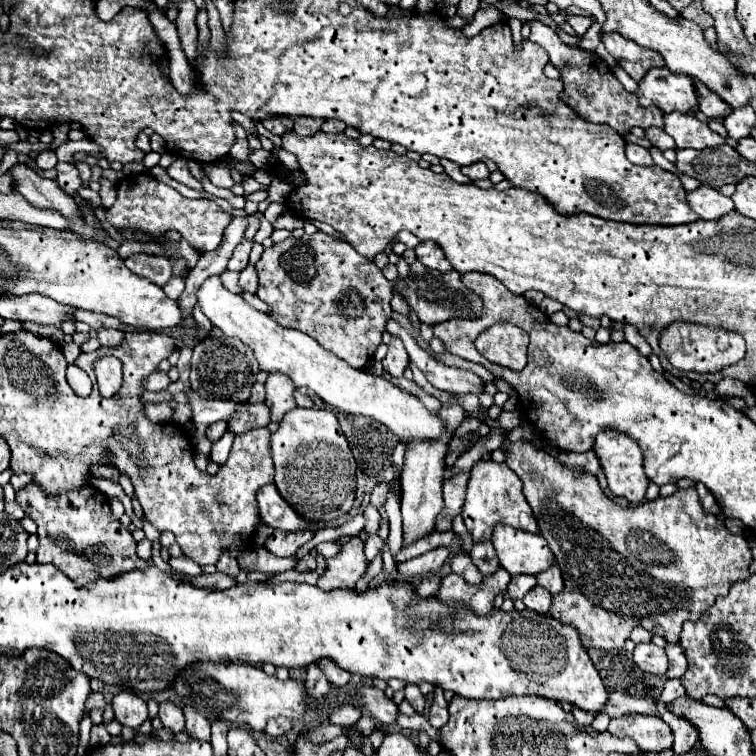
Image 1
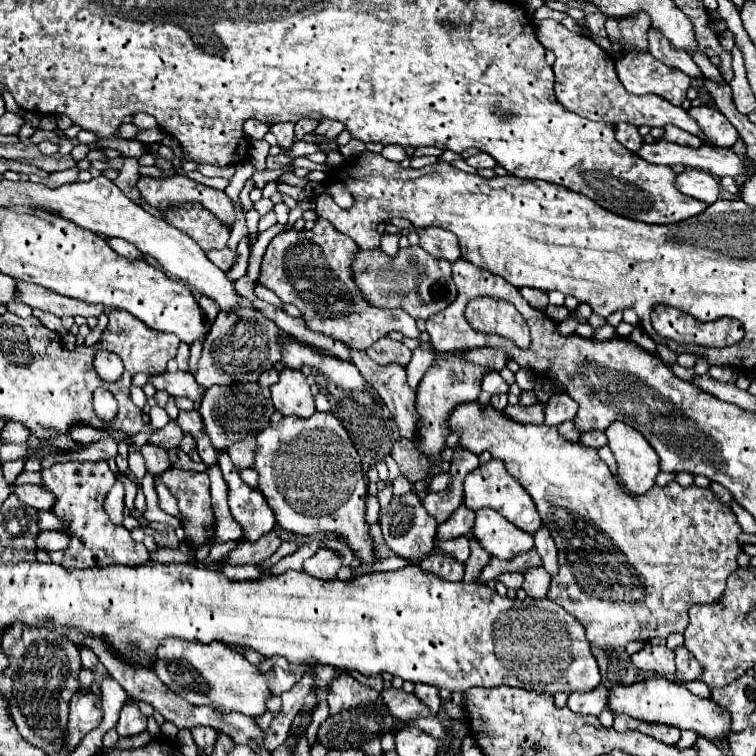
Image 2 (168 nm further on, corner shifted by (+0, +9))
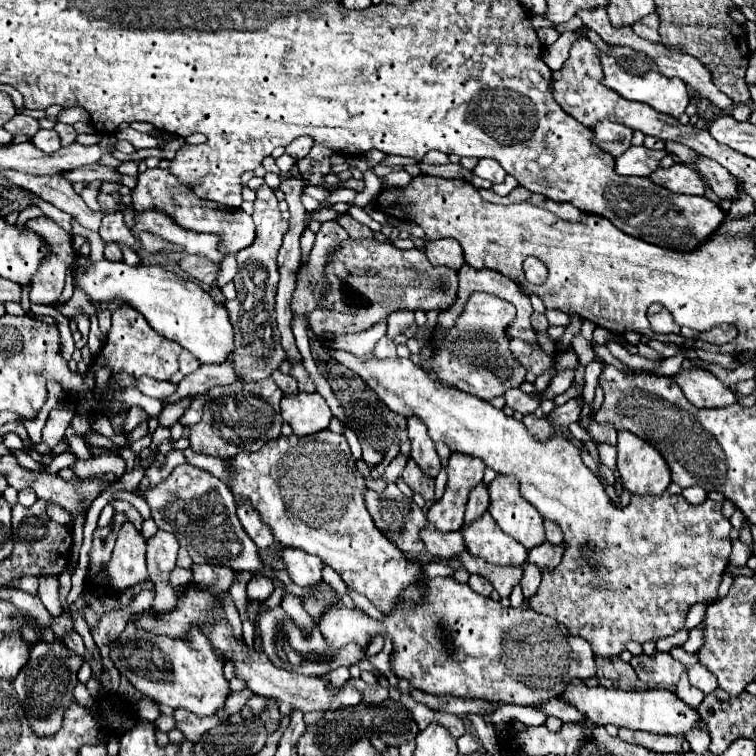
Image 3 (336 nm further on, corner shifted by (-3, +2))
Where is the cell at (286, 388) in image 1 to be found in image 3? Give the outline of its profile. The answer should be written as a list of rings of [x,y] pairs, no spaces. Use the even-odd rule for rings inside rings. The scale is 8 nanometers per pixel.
[[[299,393],[299,395],[285,395],[281,401],[281,417],[285,423],[293,427],[293,433],[297,437],[315,435],[317,431],[323,431],[331,423],[331,409],[327,407],[325,399],[319,393]]]

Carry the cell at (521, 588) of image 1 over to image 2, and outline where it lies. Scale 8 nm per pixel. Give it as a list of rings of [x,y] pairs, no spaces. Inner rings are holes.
[[[514,572],[514,574],[502,574],[498,580],[500,580],[506,588],[518,590],[518,588],[522,586],[522,582],[524,582],[524,574],[520,574],[520,572]]]

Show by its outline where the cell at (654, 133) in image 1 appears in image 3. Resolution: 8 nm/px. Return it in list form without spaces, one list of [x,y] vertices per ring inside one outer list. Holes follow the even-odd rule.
[[[699,157],[697,163],[693,165],[693,169],[705,179],[705,183],[711,187],[711,191],[719,199],[729,199],[729,201],[739,199],[735,177],[731,177],[727,169],[719,167],[719,163],[715,163],[711,159],[705,159],[705,157]]]

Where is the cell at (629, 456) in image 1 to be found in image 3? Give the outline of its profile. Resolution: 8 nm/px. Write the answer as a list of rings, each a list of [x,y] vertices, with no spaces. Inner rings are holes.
[[[619,431],[617,469],[625,489],[633,495],[661,495],[671,483],[671,469],[663,455],[629,431]]]

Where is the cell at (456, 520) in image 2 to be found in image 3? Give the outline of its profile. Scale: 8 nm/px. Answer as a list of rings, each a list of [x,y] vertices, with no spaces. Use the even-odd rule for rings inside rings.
[[[481,483],[479,487],[475,487],[475,491],[471,491],[469,495],[469,503],[467,503],[467,511],[465,511],[465,523],[475,521],[477,517],[481,517],[487,511],[487,503],[489,503],[489,495],[487,495],[487,485]]]

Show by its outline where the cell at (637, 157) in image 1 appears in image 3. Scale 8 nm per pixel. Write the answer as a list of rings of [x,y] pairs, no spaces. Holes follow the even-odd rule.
[[[603,119],[603,123],[595,123],[591,131],[595,135],[595,145],[613,157],[623,155],[631,147],[633,131],[629,127],[623,127],[621,123],[611,123]]]

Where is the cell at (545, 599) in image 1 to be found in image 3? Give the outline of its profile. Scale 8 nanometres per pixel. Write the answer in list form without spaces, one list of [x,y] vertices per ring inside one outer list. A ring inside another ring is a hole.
[[[523,563],[523,579],[521,579],[521,587],[523,587],[523,593],[525,597],[533,597],[539,589],[539,583],[541,583],[541,571],[539,567],[533,567],[533,563]]]

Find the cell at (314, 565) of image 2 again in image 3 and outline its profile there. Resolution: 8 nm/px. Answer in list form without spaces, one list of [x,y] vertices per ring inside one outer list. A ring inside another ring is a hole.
[[[283,547],[281,559],[285,561],[285,571],[293,583],[305,587],[321,581],[321,565],[323,561],[315,555],[307,555],[305,551]]]

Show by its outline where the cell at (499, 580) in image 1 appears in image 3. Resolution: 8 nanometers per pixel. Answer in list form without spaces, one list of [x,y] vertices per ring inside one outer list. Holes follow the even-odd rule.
[[[543,543],[543,545],[539,545],[539,547],[535,547],[535,549],[531,549],[529,551],[529,559],[527,561],[531,561],[531,563],[535,563],[537,567],[555,567],[559,561],[561,561],[561,555],[563,555],[563,551],[567,549],[567,545],[565,543],[561,543],[561,545],[551,545],[551,543]]]

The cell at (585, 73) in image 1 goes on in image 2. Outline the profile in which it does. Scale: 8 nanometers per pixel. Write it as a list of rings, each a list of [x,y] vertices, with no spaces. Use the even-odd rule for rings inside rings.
[[[542,20],[540,44],[544,48],[552,50],[556,56],[556,62],[552,66],[554,74],[556,74],[554,94],[556,94],[558,102],[564,104],[570,112],[574,112],[582,118],[588,118],[588,120],[602,120],[608,124],[628,122],[632,126],[646,124],[650,128],[674,124],[694,136],[702,134],[698,124],[688,116],[688,112],[684,108],[674,106],[656,94],[646,94],[646,96],[628,94],[616,76],[614,58],[608,52],[604,52],[592,38],[570,32],[556,20]]]

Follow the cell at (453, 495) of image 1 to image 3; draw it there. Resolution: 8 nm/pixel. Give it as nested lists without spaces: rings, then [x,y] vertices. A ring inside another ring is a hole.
[[[451,453],[445,493],[427,513],[427,519],[439,531],[459,531],[463,527],[465,503],[471,489],[483,483],[483,469],[485,465],[479,459],[463,453]]]

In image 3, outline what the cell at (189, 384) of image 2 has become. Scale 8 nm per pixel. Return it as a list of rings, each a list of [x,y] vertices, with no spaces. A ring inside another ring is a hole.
[[[139,377],[139,379],[135,379],[135,387],[143,395],[155,397],[155,399],[165,399],[165,397],[173,395],[173,391],[175,391],[173,383],[169,383],[169,381],[157,381],[157,379],[151,379],[151,377]]]

